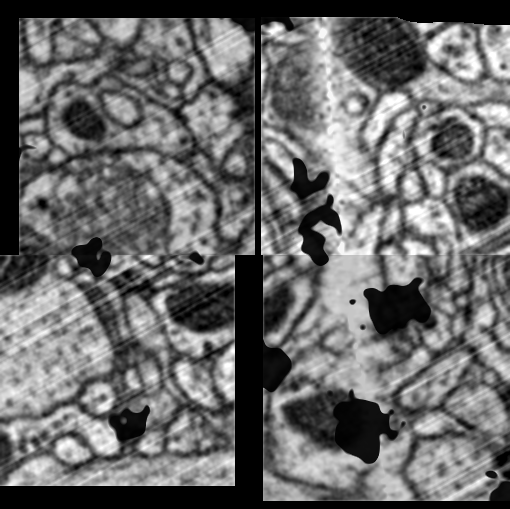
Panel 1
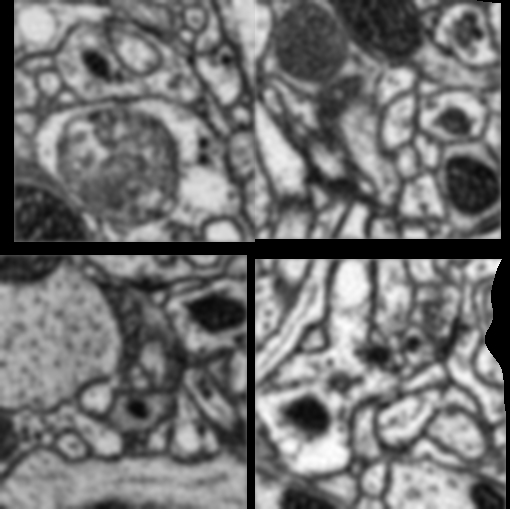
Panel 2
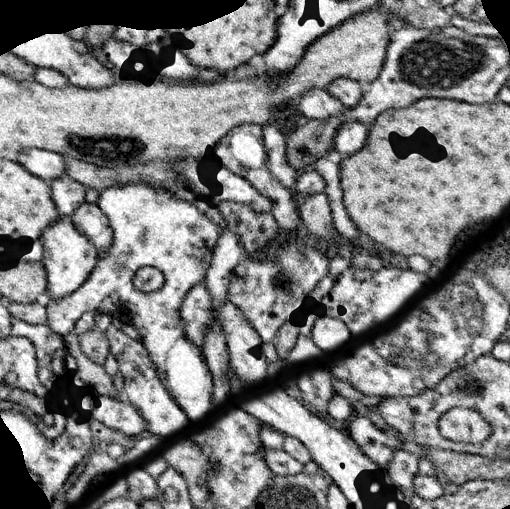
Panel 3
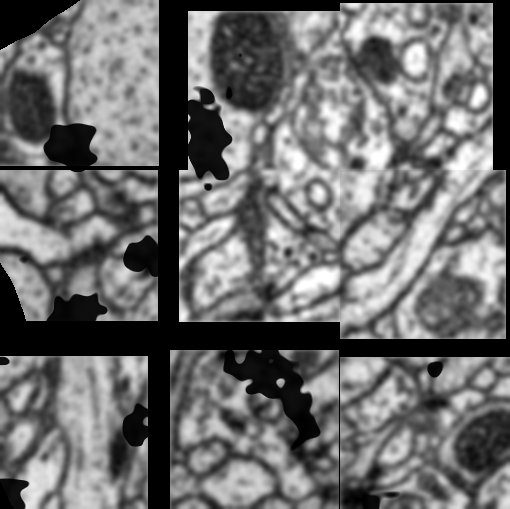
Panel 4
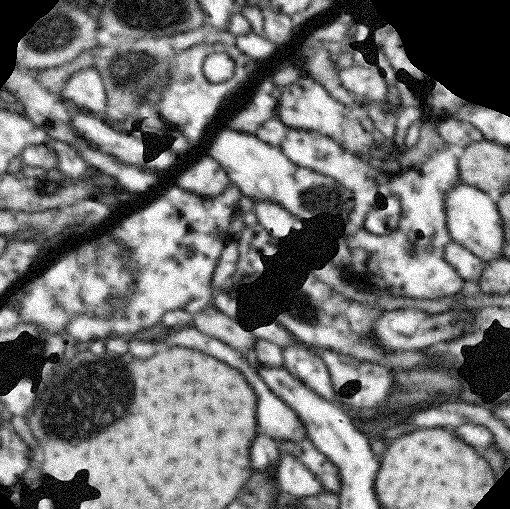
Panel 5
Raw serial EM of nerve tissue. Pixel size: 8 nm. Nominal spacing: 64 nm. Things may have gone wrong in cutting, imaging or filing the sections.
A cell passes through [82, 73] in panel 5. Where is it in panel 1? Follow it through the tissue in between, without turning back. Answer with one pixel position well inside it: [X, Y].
[216, 118]

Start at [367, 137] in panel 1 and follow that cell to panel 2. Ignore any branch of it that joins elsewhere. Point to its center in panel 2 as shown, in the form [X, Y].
[396, 81]

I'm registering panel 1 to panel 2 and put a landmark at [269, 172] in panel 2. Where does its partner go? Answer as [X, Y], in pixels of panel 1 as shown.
[277, 220]

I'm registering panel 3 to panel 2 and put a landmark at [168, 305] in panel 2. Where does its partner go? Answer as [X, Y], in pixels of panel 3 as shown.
[327, 262]

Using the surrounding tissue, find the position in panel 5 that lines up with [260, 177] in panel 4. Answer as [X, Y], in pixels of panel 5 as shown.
[201, 308]

